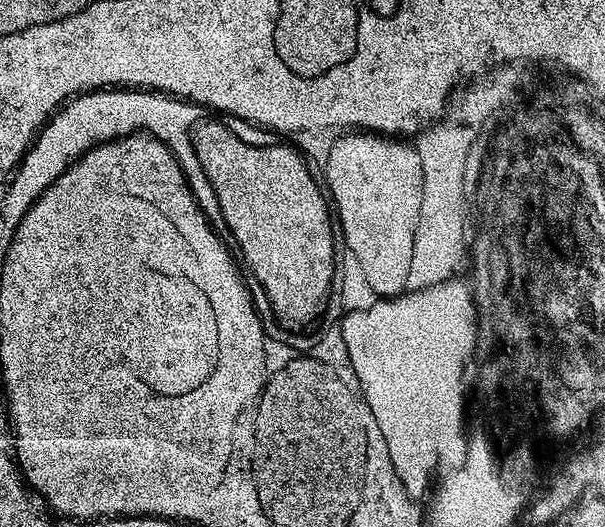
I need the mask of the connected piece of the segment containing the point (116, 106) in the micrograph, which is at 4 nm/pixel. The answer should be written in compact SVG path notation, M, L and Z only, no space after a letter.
M94 95L72 105L62 117L58 117L44 135L36 141L34 149L28 149L28 159L58 161L65 167L78 161L91 149L114 138L125 137L139 131L154 136L170 148L171 157L181 158L182 148L190 145L188 130L193 121L202 121L208 111L204 103L172 103L156 97L136 97L136 95Z

